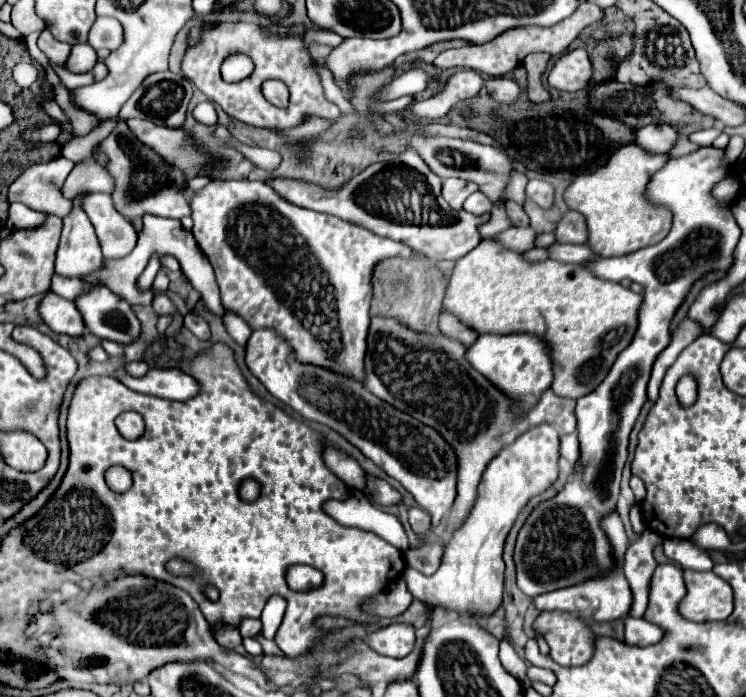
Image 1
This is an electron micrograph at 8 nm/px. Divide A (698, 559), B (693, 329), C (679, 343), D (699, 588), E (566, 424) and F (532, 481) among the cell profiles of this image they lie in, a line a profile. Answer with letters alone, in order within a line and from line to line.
A
B C
D
E
F

